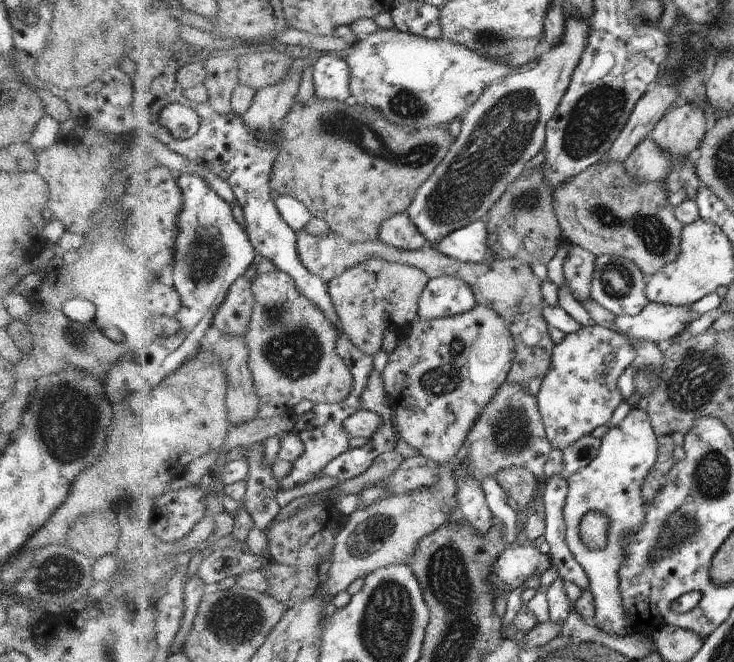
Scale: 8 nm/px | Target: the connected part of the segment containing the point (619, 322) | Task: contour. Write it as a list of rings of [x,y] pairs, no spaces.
[[[650,302],[640,314],[617,316],[614,326],[630,338],[667,345],[668,341],[682,335],[690,322],[694,322],[694,312],[690,308],[692,305],[670,306]]]

